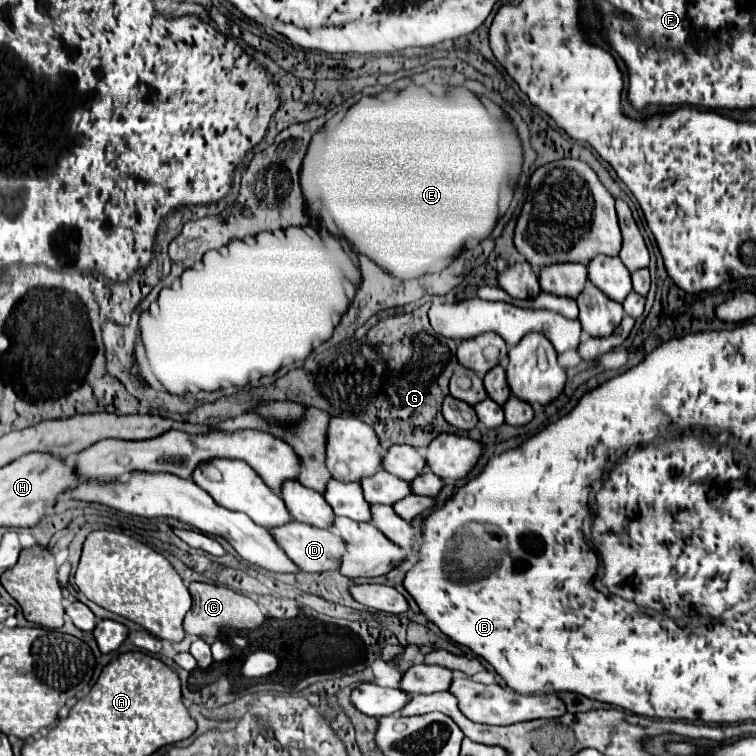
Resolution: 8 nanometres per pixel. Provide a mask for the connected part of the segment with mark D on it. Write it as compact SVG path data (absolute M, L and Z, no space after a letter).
M294 522L274 528L272 534L282 550L292 556L296 566L304 572L328 572L340 568L346 544L332 530Z

